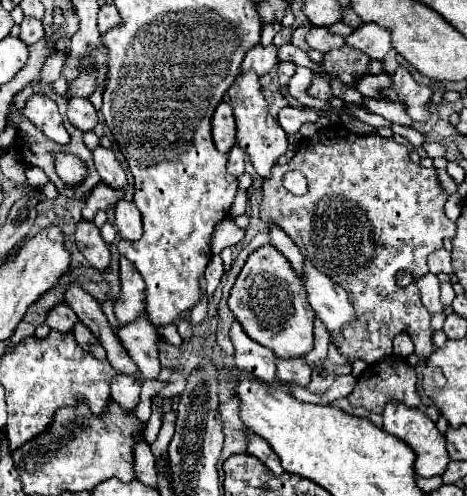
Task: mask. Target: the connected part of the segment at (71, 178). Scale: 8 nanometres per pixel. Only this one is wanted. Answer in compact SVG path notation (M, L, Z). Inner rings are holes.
M58 155L58 157L56 157L56 173L58 173L68 185L76 185L78 181L82 181L82 173L86 173L86 169L82 169L82 163L78 161L78 157Z

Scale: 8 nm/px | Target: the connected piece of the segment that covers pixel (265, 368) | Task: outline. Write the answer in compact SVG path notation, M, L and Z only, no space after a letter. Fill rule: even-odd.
M238 321L232 323L230 339L236 349L236 355L234 355L236 367L242 373L248 373L262 383L272 383L276 379L276 369L274 369L276 355L272 349L250 339Z

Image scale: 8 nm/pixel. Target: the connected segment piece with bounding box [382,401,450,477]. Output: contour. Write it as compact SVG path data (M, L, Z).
M390 401L382 413L384 417L384 431L402 439L404 443L408 443L414 453L418 455L416 457L416 473L422 475L422 477L432 477L432 475L442 475L446 465L450 463L450 457L448 457L448 451L446 451L446 439L444 435L438 431L436 423L430 421L430 417L426 413L422 413L420 409L414 409L414 407L408 407L400 401Z

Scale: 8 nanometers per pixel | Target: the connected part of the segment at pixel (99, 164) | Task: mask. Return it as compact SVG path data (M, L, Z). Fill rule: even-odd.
M106 147L94 149L94 165L96 165L98 175L102 177L102 181L108 187L112 187L112 189L126 187L126 183L128 183L126 173L124 173L120 161L116 159L116 155L110 149L106 149Z

